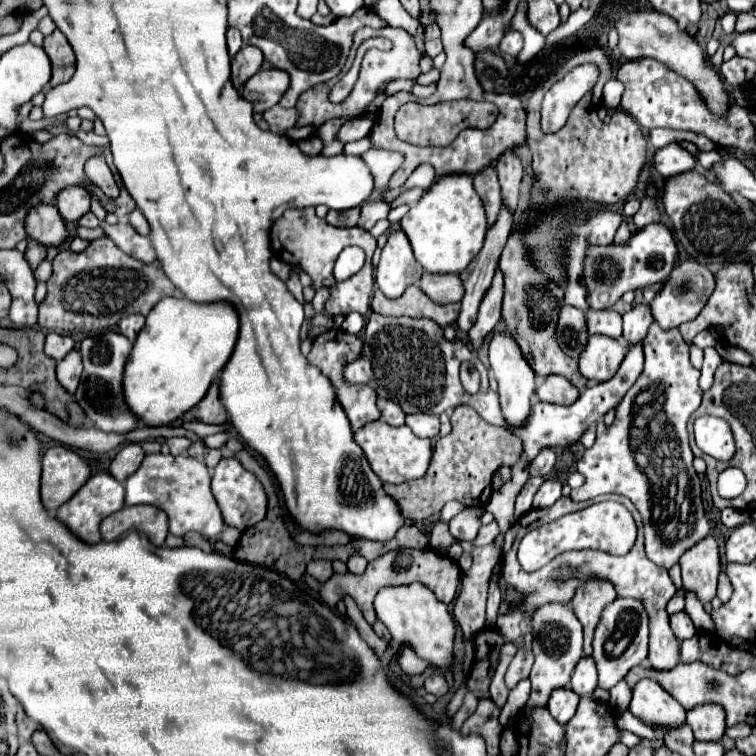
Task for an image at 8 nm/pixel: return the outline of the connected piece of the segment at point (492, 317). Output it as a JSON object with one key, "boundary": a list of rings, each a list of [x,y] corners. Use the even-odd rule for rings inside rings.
{"boundary":[[[497,271],[493,287],[487,291],[485,299],[481,301],[477,323],[469,331],[469,341],[473,345],[473,351],[479,351],[479,347],[483,345],[483,339],[489,333],[493,333],[495,327],[499,325],[499,321],[501,321],[501,299],[503,299],[503,277]]]}

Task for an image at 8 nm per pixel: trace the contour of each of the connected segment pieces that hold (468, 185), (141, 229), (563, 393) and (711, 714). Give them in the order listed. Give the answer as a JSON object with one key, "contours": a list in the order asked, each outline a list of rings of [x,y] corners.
{"contours":[[[[471,175],[439,177],[417,205],[401,219],[401,229],[411,241],[415,259],[427,273],[461,273],[481,251],[487,233],[487,217]]],[[[135,209],[133,213],[129,213],[129,223],[137,229],[137,233],[141,233],[141,235],[147,235],[147,233],[149,233],[147,219],[143,217],[143,213],[141,213],[139,209]]],[[[551,375],[537,387],[539,401],[555,403],[555,405],[571,405],[579,399],[579,389],[569,383],[565,377]]],[[[701,705],[687,711],[687,725],[693,729],[697,741],[719,741],[725,735],[725,711],[717,705]]]]}

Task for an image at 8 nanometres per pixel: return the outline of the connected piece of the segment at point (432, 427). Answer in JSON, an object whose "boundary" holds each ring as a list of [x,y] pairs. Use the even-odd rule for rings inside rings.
{"boundary":[[[411,413],[411,415],[407,415],[407,427],[417,437],[433,439],[439,435],[439,417],[429,415],[429,413]]]}

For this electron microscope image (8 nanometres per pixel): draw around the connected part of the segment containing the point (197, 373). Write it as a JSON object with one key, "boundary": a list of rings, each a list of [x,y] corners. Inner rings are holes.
{"boundary":[[[173,297],[161,299],[161,303],[157,303],[157,307],[153,307],[153,311],[147,315],[147,323],[139,331],[125,363],[121,387],[129,411],[143,425],[149,427],[169,425],[175,419],[179,419],[183,413],[187,413],[193,405],[197,405],[203,399],[205,391],[211,385],[211,379],[227,363],[237,341],[237,331],[239,331],[239,319],[233,307],[229,307],[229,303],[207,305],[207,303],[189,303],[187,299],[173,299]]]}

